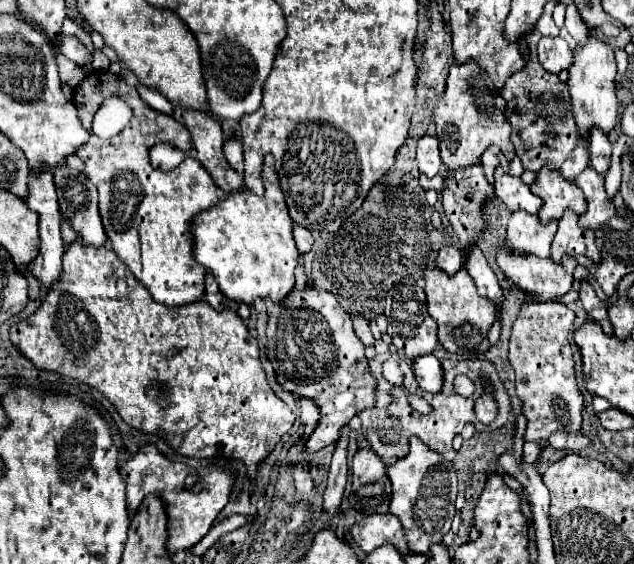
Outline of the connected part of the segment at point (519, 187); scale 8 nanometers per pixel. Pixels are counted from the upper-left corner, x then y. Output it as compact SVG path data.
M503 174L493 184L493 188L509 212L525 210L527 214L537 214L539 208L543 206L543 200L539 200L539 196L535 196L531 192L531 188L527 184L523 184L521 178L513 178L509 174Z

